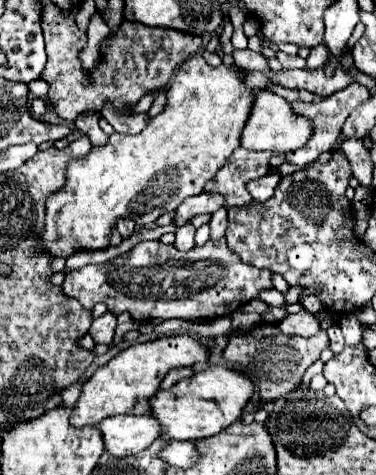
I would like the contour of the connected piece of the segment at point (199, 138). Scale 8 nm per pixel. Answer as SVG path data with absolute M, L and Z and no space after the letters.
M199 54L199 56L191 56L191 60L185 60L185 62L177 68L177 74L175 74L175 78L173 78L173 82L171 82L171 86L169 86L169 90L167 90L167 106L165 106L165 110L163 110L161 114L157 114L157 116L147 124L147 128L145 128L141 134L137 134L137 136L127 136L127 134L117 134L117 132L115 132L115 134L109 136L109 144L107 144L107 146L103 146L103 148L91 148L91 152L89 152L85 158L73 160L73 162L69 164L65 186L63 186L59 192L55 192L55 194L51 194L51 196L47 198L47 218L45 218L45 232L43 232L43 242L45 242L47 250L49 250L53 256L63 256L63 258L67 258L67 256L71 256L71 254L77 252L77 250L91 252L91 250L105 248L105 246L109 246L111 228L115 226L115 220L117 220L119 216L133 218L139 226L151 226L151 224L157 222L157 218L159 218L161 214L173 212L187 196L201 194L203 188L205 188L205 184L207 184L209 180L213 180L213 176L219 172L219 168L221 168L221 166L225 164L225 160L231 156L231 152L239 146L239 140L241 140L241 134L243 134L243 124L247 124L247 116L251 114L251 104L255 102L255 92L259 92L259 88L249 88L249 86L245 84L245 70L239 68L239 66L235 66L235 64L231 64L231 66L221 64L221 66L217 66L217 68L213 68L213 66L209 66L209 64L205 62L205 58L203 58L201 54Z

